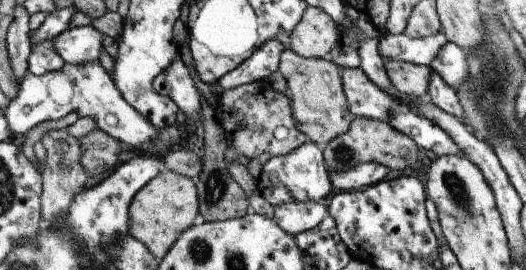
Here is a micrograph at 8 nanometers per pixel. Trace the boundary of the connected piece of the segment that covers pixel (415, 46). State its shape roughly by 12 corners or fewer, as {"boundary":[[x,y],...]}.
{"boundary":[[442,31],[425,38],[386,33],[384,60],[429,63],[448,42]]}

